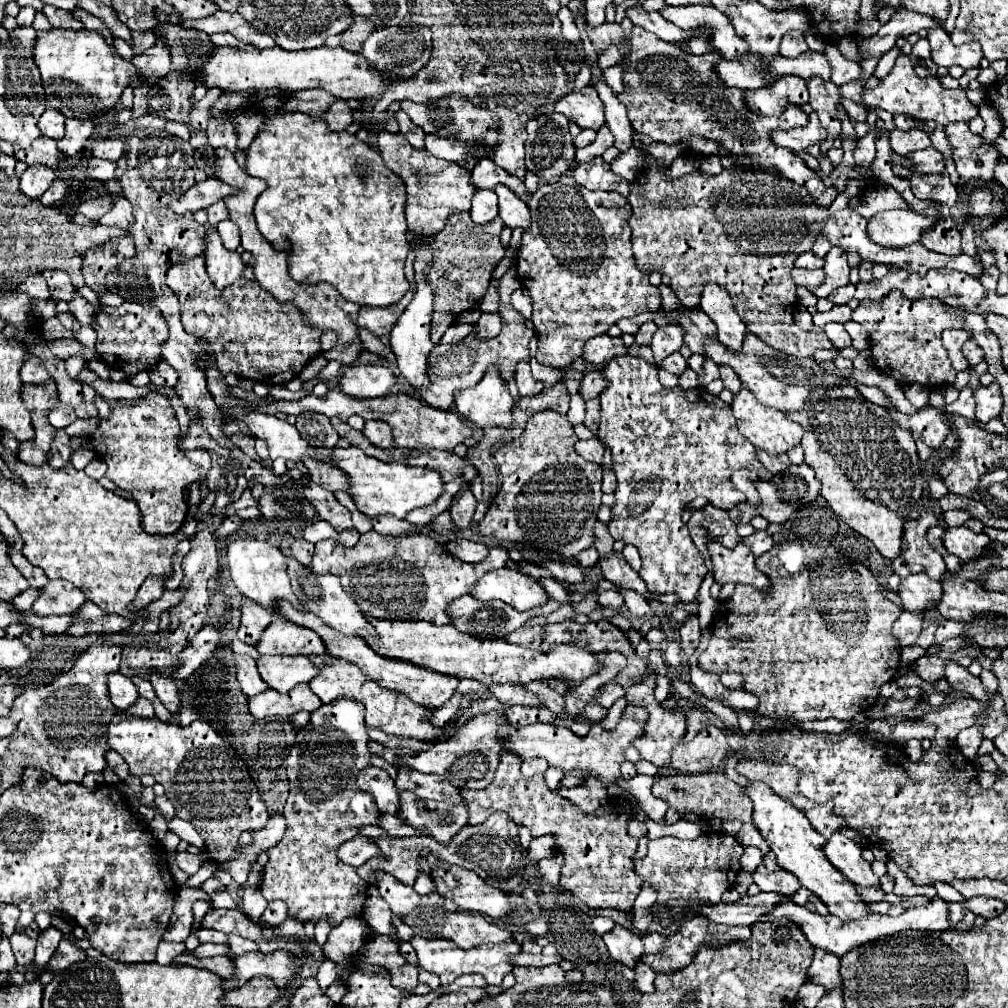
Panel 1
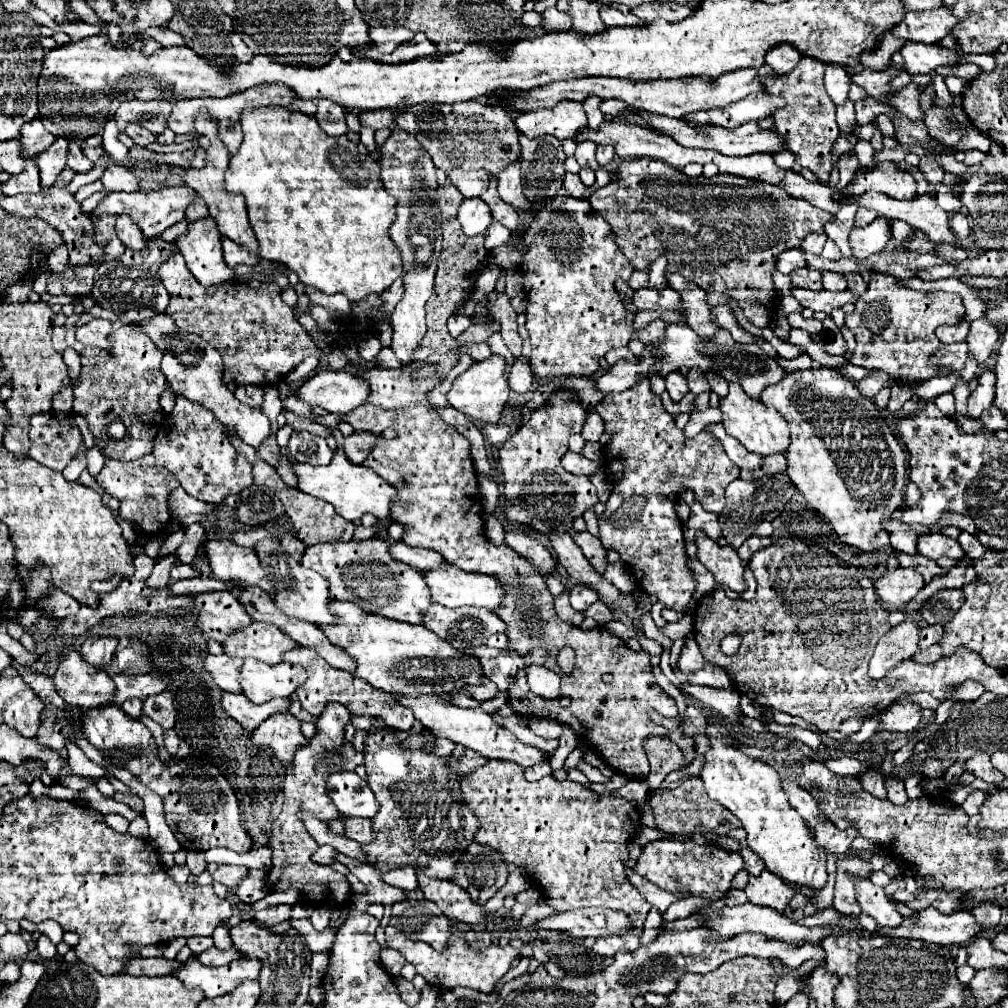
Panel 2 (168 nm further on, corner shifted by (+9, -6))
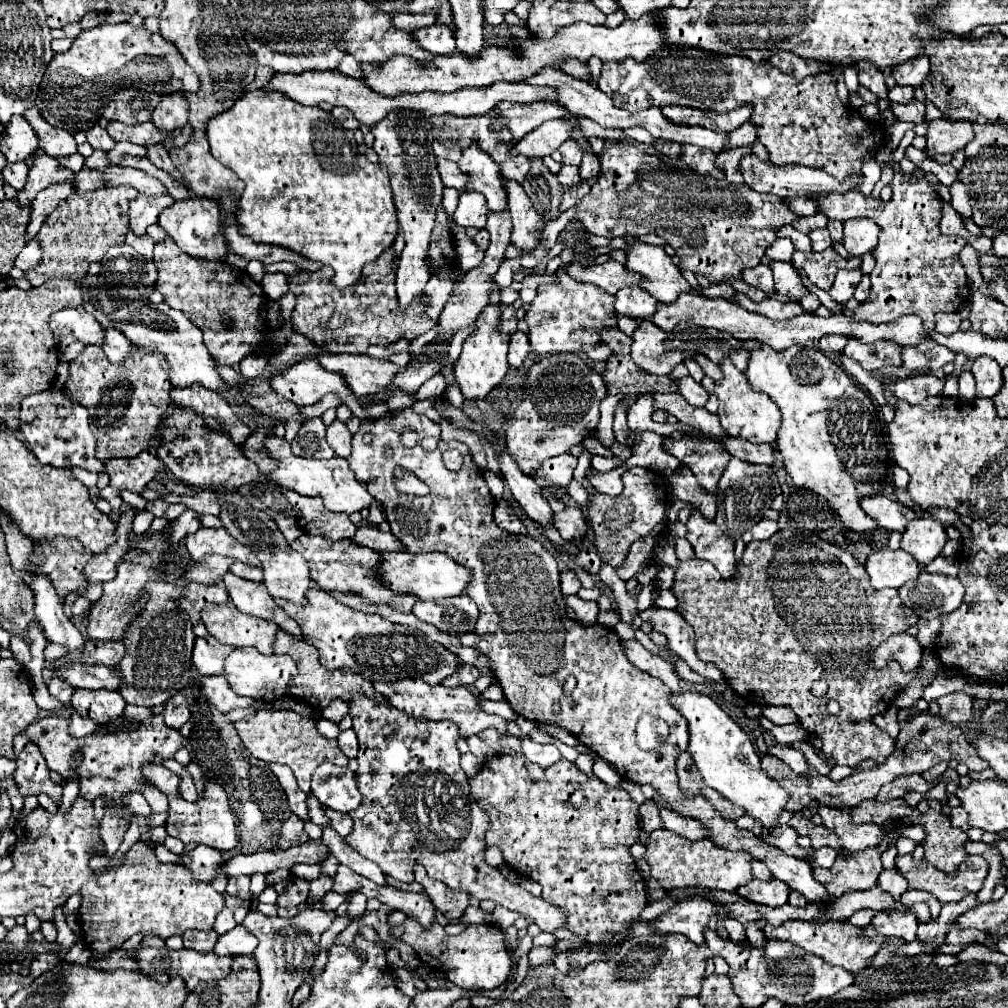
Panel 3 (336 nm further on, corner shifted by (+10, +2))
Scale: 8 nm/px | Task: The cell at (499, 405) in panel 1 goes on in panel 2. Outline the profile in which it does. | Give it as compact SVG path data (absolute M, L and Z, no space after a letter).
M492 353L488 359L482 361L474 361L462 375L456 377L450 393L448 393L448 401L454 409L458 409L460 413L464 413L468 419L472 421L498 421L502 407L508 399L510 387L506 381L506 359Z

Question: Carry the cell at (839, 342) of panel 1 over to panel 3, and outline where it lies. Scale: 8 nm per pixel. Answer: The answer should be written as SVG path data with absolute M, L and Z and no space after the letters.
M839 333L829 335L829 337L821 337L819 349L825 351L825 353L841 353L843 347L847 345L847 341L849 341L849 339L847 339L847 337L841 337Z

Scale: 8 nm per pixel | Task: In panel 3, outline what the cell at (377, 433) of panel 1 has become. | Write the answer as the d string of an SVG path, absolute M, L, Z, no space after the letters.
M333 421L329 427L327 427L327 443L333 447L333 451L337 453L337 457L349 457L351 455L351 433L347 429L345 423L341 421Z

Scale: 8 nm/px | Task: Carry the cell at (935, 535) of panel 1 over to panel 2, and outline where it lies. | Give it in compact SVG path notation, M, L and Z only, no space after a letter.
M890 519L890 521L884 521L882 523L884 529L888 531L890 535L890 545L896 549L896 551L902 551L902 553L910 553L914 555L916 549L914 549L914 541L928 531L926 525L908 525L908 523L902 523L898 519Z

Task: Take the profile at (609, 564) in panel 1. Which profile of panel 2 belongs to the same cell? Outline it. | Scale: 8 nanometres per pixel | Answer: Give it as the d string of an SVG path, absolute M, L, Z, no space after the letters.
M582 531L582 533L574 533L574 543L582 549L582 553L590 561L590 565L594 569L598 569L598 573L604 573L608 559L606 559L606 549L602 547L600 539L592 537L588 531Z

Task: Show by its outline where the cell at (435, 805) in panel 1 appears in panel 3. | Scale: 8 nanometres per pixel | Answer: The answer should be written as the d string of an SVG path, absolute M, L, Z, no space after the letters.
M353 693L349 699L349 715L353 717L353 729L359 739L359 755L357 755L357 785L363 793L361 805L351 811L353 817L353 833L345 839L349 847L361 853L365 859L377 863L385 875L397 881L413 879L413 865L421 863L429 877L447 883L455 891L465 891L477 899L489 899L497 905L507 907L509 911L517 911L523 917L529 917L541 931L555 933L565 925L565 911L549 905L541 897L533 897L519 885L511 885L495 867L483 861L485 851L485 831L489 829L489 817L479 809L477 801L473 801L469 793L467 775L459 765L459 749L455 741L459 739L459 731L449 721L427 721L407 717L403 711L393 705L379 705L363 693Z

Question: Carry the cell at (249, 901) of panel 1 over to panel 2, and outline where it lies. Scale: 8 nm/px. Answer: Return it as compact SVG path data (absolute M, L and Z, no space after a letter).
M289 888L284 891L273 891L270 892L264 899L254 903L252 905L255 910L262 910L266 907L276 905L276 904L289 904L295 905L300 902L302 896L301 893L297 890Z

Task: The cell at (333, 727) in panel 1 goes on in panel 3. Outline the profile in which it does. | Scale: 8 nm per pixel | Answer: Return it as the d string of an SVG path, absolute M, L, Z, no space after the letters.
M335 699L335 701L331 701L331 703L321 711L321 717L325 717L325 719L331 719L331 721L339 723L347 713L349 713L347 703L345 703L345 701L341 701L341 699Z

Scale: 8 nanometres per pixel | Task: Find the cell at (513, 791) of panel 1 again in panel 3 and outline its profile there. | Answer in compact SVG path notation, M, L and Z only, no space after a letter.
M497 755L497 757L493 757L491 761L487 761L487 763L481 767L481 771L479 771L475 777L469 779L469 787L471 787L473 799L477 801L477 805L479 805L481 809L485 809L485 813L487 813L489 819L491 819L489 831L487 831L487 835L485 835L487 847L491 847L491 845L499 847L501 853L503 853L505 863L507 863L513 871L517 871L519 875L523 875L523 877L527 877L527 879L537 881L537 883L543 887L543 895L541 895L541 897L543 897L545 901L549 901L549 903L553 903L553 905L559 905L559 907L563 907L563 909L567 911L567 923L569 923L567 929L569 929L569 931L573 931L573 933L577 933L577 935L586 935L589 943L596 944L604 941L608 932L612 932L618 936L625 935L627 930L632 927L633 921L639 919L643 907L647 905L647 891L643 889L643 885L645 885L645 883L643 883L643 877L641 877L641 873L633 867L633 857L631 857L631 853L629 853L629 847L631 847L633 843L637 843L639 833L641 833L641 829L639 829L639 805L629 797L627 791L623 791L623 789L613 789L613 787L607 787L605 783L601 783L599 779L589 779L589 777L585 777L585 775L575 767L575 763L571 763L571 761L567 761L567 759L561 759L561 761L557 761L555 765L551 765L551 767L545 771L543 781L533 783L533 781L529 779L529 775L527 775L527 769L525 769L523 759L513 759L513 757L509 757L509 755Z

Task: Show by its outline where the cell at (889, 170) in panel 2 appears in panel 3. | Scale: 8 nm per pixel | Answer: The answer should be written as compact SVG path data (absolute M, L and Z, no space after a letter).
M749 155L741 159L741 171L745 177L745 183L759 193L773 193L777 197L813 197L815 193L847 193L849 189L855 189L863 183L863 175L859 177L845 177L845 181L837 181L829 177L827 173L821 173L819 169L809 169L803 165L785 165L785 167L775 167L769 163L763 163L759 157Z

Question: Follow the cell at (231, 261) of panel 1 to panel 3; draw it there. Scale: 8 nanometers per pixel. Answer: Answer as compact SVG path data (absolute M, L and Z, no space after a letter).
M191 197L185 201L175 201L173 207L161 213L159 225L187 255L203 259L203 261L225 261L227 259L227 243L223 237L221 209L215 201L207 197Z

